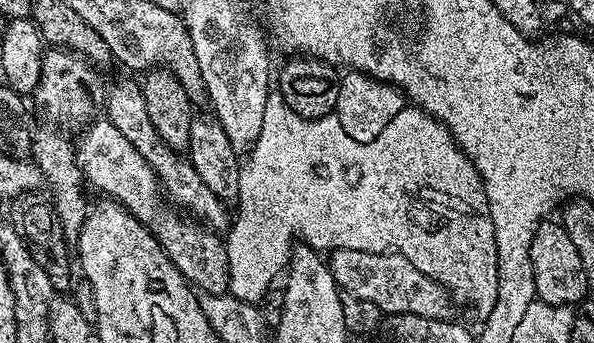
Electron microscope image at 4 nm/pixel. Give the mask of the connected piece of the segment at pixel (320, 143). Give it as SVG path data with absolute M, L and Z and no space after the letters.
M279 93L269 94L266 101L266 107L262 113L262 131L252 142L243 156L240 164L240 176L238 177L238 204L240 203L240 212L236 215L236 224L232 228L229 226L228 239L223 240L226 249L226 257L229 259L232 255L238 255L238 261L244 267L253 267L259 269L264 265L274 265L274 258L281 254L280 247L287 248L293 242L292 234L300 231L301 237L309 246L319 248L319 243L328 243L327 250L333 251L365 251L366 253L395 253L406 257L418 273L426 273L438 285L447 289L453 300L465 303L468 307L473 307L480 314L480 317L486 317L490 309L494 309L496 298L498 297L498 253L494 245L494 225L490 221L490 209L486 201L486 193L482 190L480 175L472 162L466 158L462 148L457 145L452 134L444 128L443 123L438 122L434 116L428 115L415 105L405 106L388 125L379 133L374 141L369 144L359 144L352 141L350 137L339 127L339 121L336 114L330 114L321 119L303 119L298 117L286 105L286 101Z

